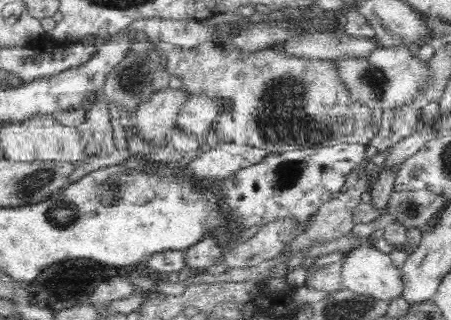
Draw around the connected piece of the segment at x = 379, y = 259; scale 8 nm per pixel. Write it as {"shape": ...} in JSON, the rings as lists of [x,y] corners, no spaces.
{"shape":[[[366,244],[345,254],[341,262],[340,288],[382,299],[399,300],[399,294],[402,292],[401,269],[394,264],[389,254],[382,253],[372,244]]]}

